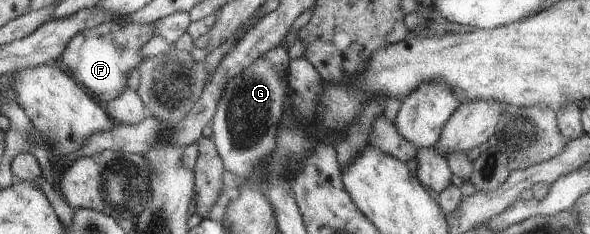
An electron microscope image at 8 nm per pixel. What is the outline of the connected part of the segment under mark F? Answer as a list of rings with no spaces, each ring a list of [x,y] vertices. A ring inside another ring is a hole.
[[[105,22],[101,26],[75,33],[65,43],[58,59],[65,65],[68,74],[79,80],[87,91],[91,91],[95,99],[107,102],[127,89],[127,79],[131,79],[131,71],[135,71],[136,66],[148,57],[143,55],[143,51],[147,51],[147,43],[151,43],[153,33],[153,22],[145,25]]]

